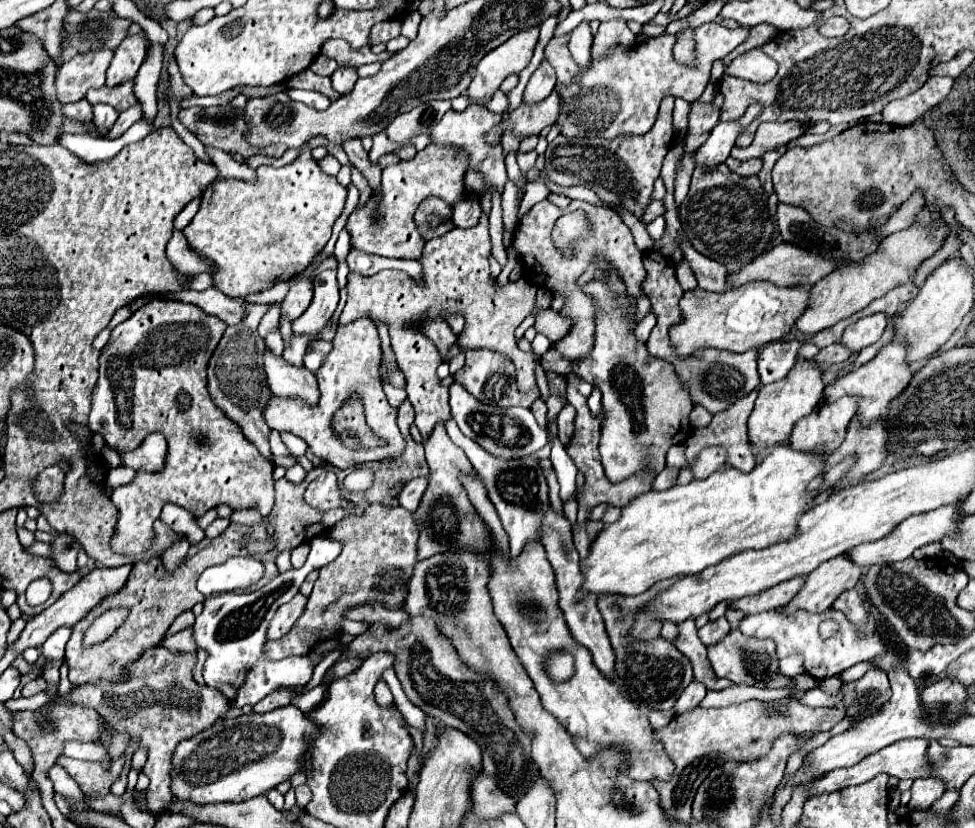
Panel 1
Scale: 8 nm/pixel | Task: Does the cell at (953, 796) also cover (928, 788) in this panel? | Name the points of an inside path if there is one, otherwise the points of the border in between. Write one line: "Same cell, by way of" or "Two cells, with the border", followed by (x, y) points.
Two cells, with the border (931, 808), (933, 806), (933, 803), (935, 803), (935, 801), (938, 801), (945, 794), (946, 790)

